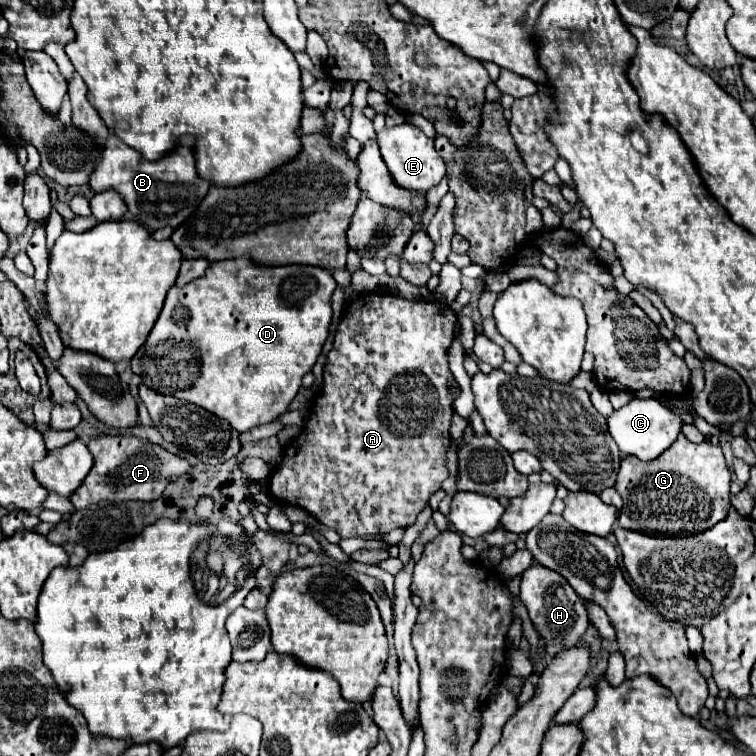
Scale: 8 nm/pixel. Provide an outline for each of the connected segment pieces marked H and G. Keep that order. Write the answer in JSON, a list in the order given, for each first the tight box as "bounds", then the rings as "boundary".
[{"bounds":[521,563,589,661],"boundary":[[[533,563],[521,579],[521,601],[529,611],[529,619],[539,633],[539,643],[545,651],[545,661],[553,659],[561,649],[573,649],[583,641],[583,635],[589,625],[589,617],[583,605],[583,599],[573,593],[573,587],[551,569]]]},{"bounds":[615,435,731,537],"boundary":[[[681,435],[673,447],[653,461],[625,457],[617,473],[615,489],[623,499],[619,525],[653,537],[695,535],[711,529],[729,513],[731,471],[725,463],[721,447],[711,443],[691,443]]]}]

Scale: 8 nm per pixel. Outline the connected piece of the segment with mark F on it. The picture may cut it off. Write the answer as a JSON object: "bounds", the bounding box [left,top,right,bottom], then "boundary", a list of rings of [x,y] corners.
{"bounds":[69,435,191,511],"boundary":[[[133,435],[95,437],[87,443],[87,447],[93,453],[95,463],[89,475],[85,477],[83,485],[77,487],[77,493],[69,497],[69,501],[73,503],[77,511],[89,507],[91,503],[103,501],[103,499],[107,501],[131,501],[131,499],[153,501],[161,497],[161,493],[165,491],[165,485],[169,485],[173,477],[181,477],[181,473],[187,473],[191,469],[189,461],[165,451],[159,445],[153,445]]]}

